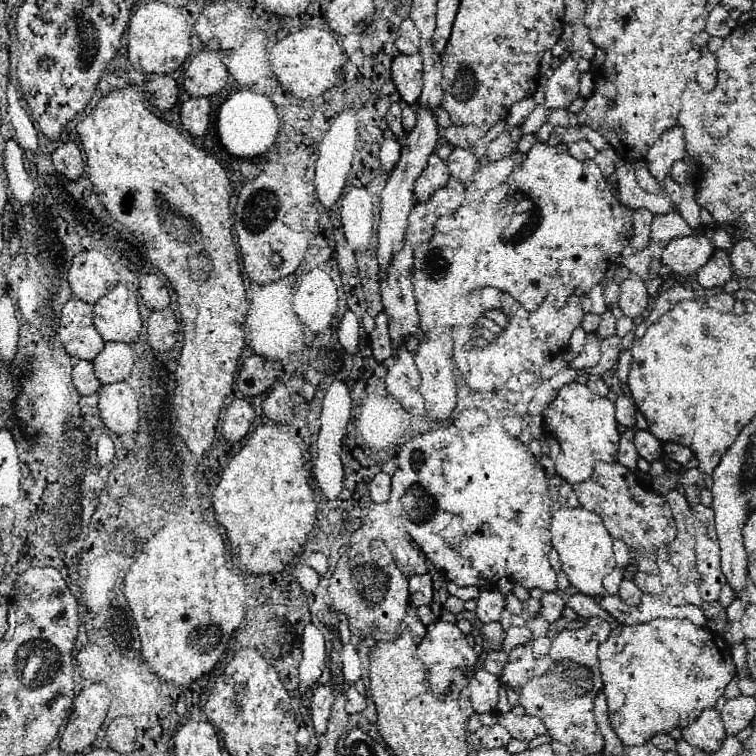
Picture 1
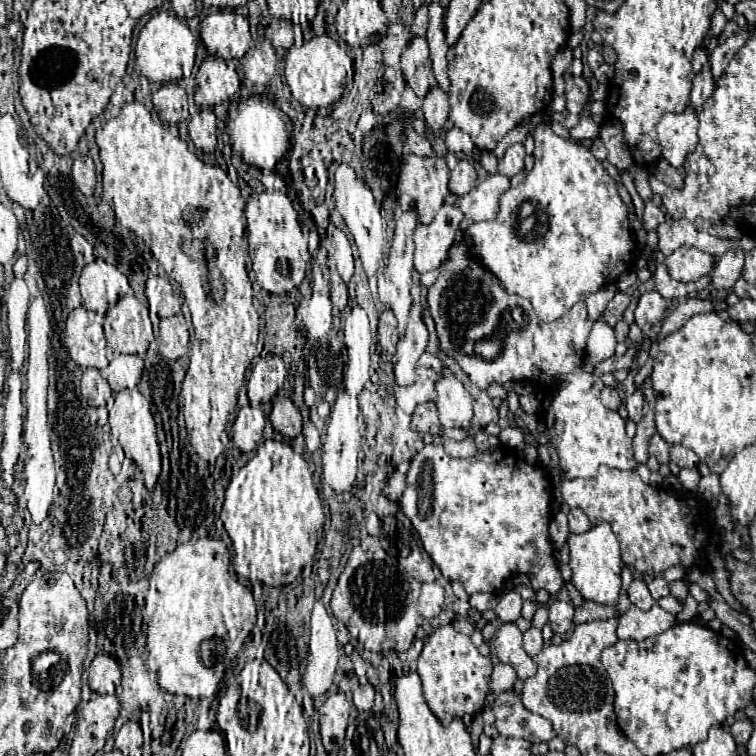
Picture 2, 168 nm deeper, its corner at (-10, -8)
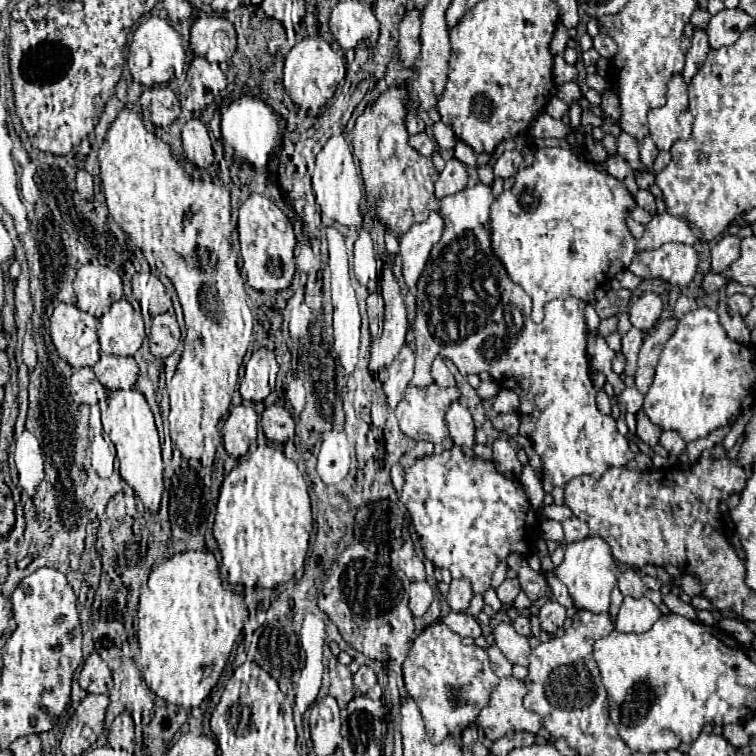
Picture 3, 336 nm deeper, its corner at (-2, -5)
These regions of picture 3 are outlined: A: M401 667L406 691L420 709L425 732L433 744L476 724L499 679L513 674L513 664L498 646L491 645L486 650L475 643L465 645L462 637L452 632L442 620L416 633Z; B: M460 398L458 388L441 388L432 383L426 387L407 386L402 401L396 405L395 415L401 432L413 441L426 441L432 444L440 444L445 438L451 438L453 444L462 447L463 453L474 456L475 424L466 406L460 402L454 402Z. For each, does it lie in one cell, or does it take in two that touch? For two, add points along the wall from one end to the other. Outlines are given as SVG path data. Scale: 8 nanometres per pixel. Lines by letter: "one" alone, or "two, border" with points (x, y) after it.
A: two, border (487, 650), (489, 666), (498, 679)
B: two, border (453, 402), (445, 408), (443, 413), (449, 435)

